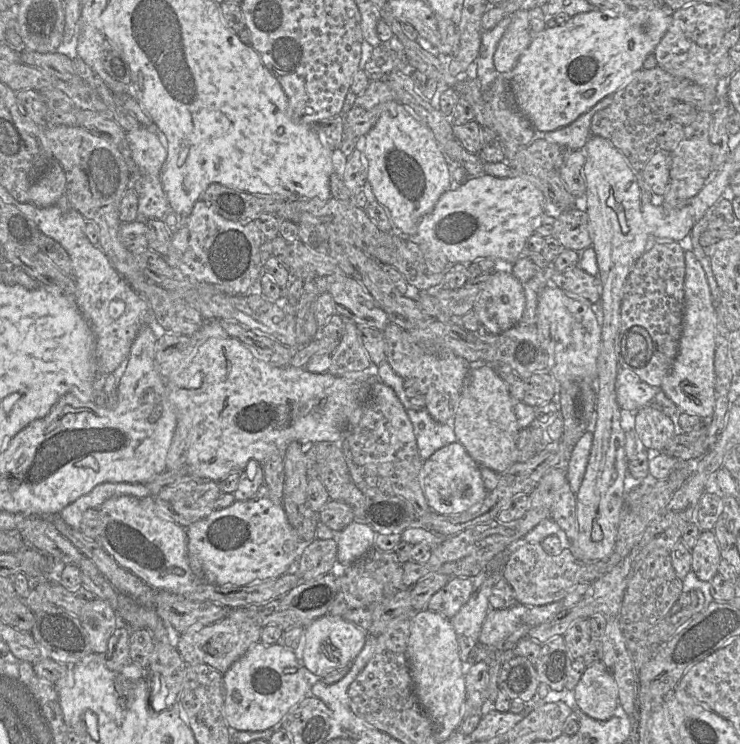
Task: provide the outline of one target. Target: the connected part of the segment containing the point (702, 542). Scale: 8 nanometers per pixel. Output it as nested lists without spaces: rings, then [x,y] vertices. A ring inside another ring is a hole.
[[[701,531],[691,553],[691,571],[699,581],[710,583],[718,574],[721,561],[719,545],[713,531]]]

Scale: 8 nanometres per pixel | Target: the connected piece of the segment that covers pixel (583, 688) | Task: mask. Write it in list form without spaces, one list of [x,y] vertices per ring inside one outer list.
[[[601,661],[586,667],[570,699],[596,720],[608,720],[620,711],[616,681]]]

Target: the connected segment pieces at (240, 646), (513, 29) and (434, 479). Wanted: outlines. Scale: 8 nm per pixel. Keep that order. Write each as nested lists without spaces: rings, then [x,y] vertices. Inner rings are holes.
[[[231,609],[220,621],[180,633],[176,648],[187,664],[203,663],[224,674],[252,645],[260,642],[260,627],[242,609]]]
[[[519,9],[511,16],[512,22],[501,37],[493,56],[494,67],[501,75],[510,75],[532,39],[528,11]]]
[[[459,442],[442,447],[423,461],[420,484],[430,511],[440,515],[460,514],[480,503],[487,495],[480,466]]]

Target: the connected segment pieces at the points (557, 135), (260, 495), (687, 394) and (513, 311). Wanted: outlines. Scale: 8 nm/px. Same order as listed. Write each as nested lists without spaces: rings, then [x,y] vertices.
[[[608,95],[571,124],[554,131],[538,133],[538,137],[542,137],[544,140],[565,149],[584,151],[585,145],[591,136],[590,125],[593,115],[599,110],[608,107],[612,100],[612,95]]]
[[[264,484],[250,499],[236,500],[232,505],[214,510],[208,517],[191,524],[186,529],[187,551],[190,566],[196,579],[219,585],[246,586],[268,578],[286,574],[297,560],[299,536],[288,522],[282,504],[271,499]]]
[[[685,251],[685,278],[684,278],[684,315],[679,349],[677,356],[665,376],[661,389],[667,397],[676,405],[679,411],[701,418],[712,417],[715,410],[715,373],[714,373],[714,354],[715,354],[715,331],[716,314],[712,304],[711,292],[705,271],[692,251]]]
[[[496,269],[479,293],[473,311],[489,333],[500,334],[521,322],[525,304],[523,284],[511,269]]]

